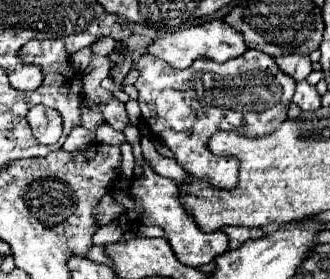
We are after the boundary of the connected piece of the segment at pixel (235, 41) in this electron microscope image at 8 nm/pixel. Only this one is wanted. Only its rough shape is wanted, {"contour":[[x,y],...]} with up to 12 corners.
{"contour":[[223,20],[163,34],[147,46],[179,70],[195,58],[241,56],[241,34]]}

